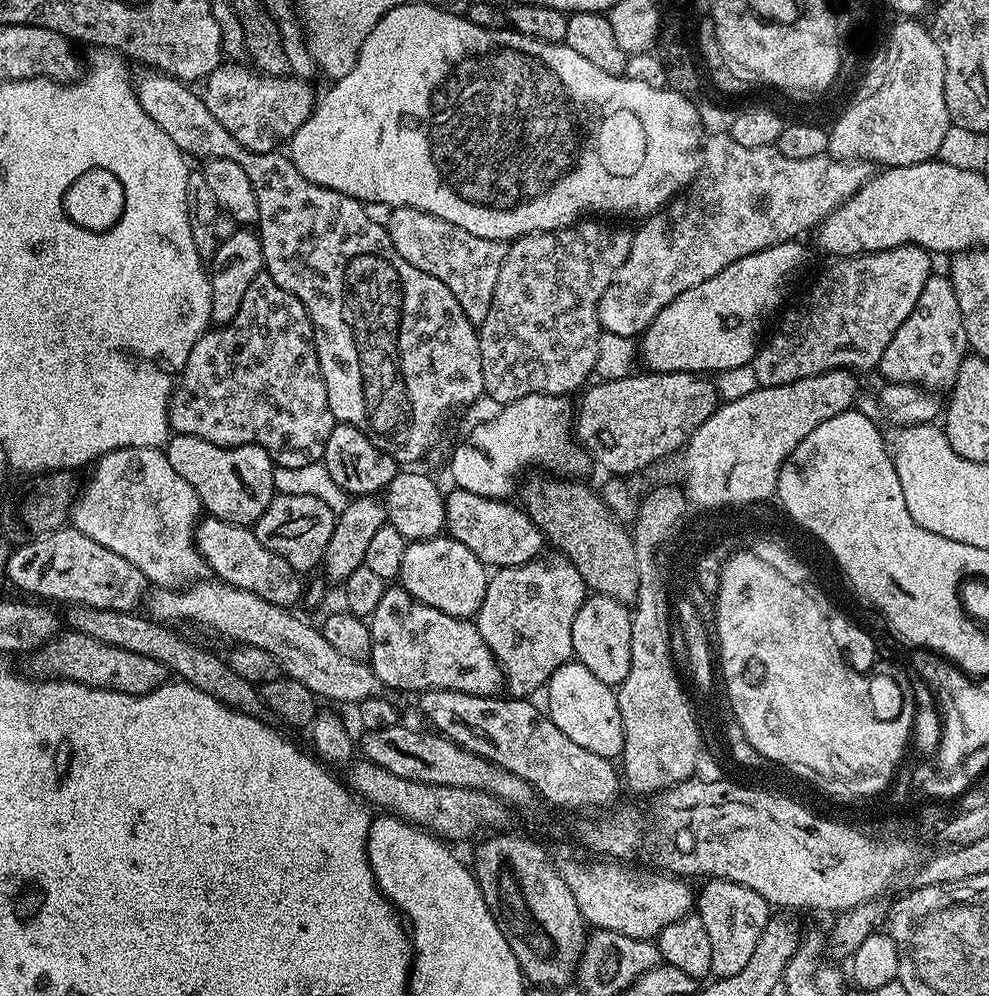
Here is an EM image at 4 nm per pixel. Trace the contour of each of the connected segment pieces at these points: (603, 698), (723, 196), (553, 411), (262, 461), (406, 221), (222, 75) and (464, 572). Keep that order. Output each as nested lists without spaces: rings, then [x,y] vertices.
[[[579,662],[563,664],[548,679],[546,693],[548,692],[548,708],[546,714],[578,746],[586,746],[599,756],[616,758],[623,753],[624,735],[622,734],[622,714],[618,710],[616,692],[609,685],[604,684],[586,666]]]
[[[731,134],[709,135],[702,144],[702,160],[704,165],[699,174],[683,193],[632,232],[630,254],[618,274],[614,274],[614,282],[606,286],[606,294],[602,294],[596,308],[603,331],[639,337],[654,322],[658,310],[670,306],[682,290],[722,274],[726,266],[734,266],[746,254],[800,238],[807,228],[815,229],[834,209],[845,204],[874,175],[873,165],[866,160],[837,160],[828,154],[818,158],[786,158],[775,146],[738,146]]]
[[[530,394],[526,398],[518,398],[514,402],[503,405],[500,412],[493,420],[480,424],[468,440],[464,440],[452,452],[452,484],[462,490],[470,490],[470,494],[482,494],[486,498],[503,500],[511,497],[517,491],[518,479],[523,477],[527,468],[532,470],[543,470],[548,474],[559,474],[564,478],[580,478],[585,474],[590,457],[579,443],[574,439],[573,424],[574,416],[568,412],[569,401],[562,396],[551,396],[550,394]]]
[[[176,434],[169,439],[166,451],[170,466],[174,466],[174,470],[178,470],[178,474],[182,474],[182,478],[186,478],[186,482],[190,482],[190,486],[194,486],[194,490],[200,499],[201,509],[207,515],[216,516],[226,522],[252,526],[255,525],[258,517],[264,513],[266,506],[270,506],[274,495],[272,486],[274,461],[269,456],[268,451],[264,448],[259,448],[257,444],[243,444],[237,448],[223,448],[217,444],[206,442],[197,436]]]
[[[394,208],[388,212],[388,237],[392,240],[392,248],[410,262],[410,266],[418,266],[426,274],[438,278],[438,282],[446,282],[450,294],[458,298],[466,318],[470,322],[479,325],[490,314],[490,306],[494,298],[494,286],[498,282],[498,270],[502,270],[502,262],[508,253],[508,244],[502,240],[483,240],[470,230],[462,230],[462,226],[454,226],[454,222],[446,222],[434,214],[426,214],[417,208]]]
[[[220,63],[203,81],[204,101],[210,114],[214,114],[246,150],[275,152],[283,140],[284,143],[291,141],[298,126],[310,118],[318,103],[318,92],[311,88],[309,81],[295,74],[266,76],[244,64]]]
[[[441,534],[431,540],[411,541],[402,554],[402,570],[398,577],[399,587],[406,589],[418,602],[461,618],[475,617],[482,606],[482,598],[488,589],[489,569],[462,542]]]

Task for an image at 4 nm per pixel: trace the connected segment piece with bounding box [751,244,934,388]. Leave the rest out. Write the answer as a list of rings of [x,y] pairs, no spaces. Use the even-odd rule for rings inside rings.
[[[903,244],[890,250],[869,252],[863,256],[849,256],[837,259],[820,276],[820,281],[805,294],[797,308],[792,308],[776,332],[768,340],[768,345],[761,347],[752,359],[752,369],[758,378],[760,387],[793,384],[802,378],[817,376],[835,368],[875,369],[879,365],[890,338],[910,318],[922,298],[922,286],[926,286],[929,276],[933,275],[933,253],[919,248],[916,244]]]

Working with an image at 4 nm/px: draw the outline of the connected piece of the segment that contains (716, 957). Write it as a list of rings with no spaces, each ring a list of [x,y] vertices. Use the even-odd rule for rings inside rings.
[[[709,879],[704,889],[699,889],[694,900],[695,911],[706,922],[706,934],[710,937],[710,962],[712,976],[719,978],[738,974],[750,962],[750,954],[754,954],[754,946],[762,938],[762,930],[766,930],[770,919],[770,905],[762,894],[750,890],[750,886],[742,886],[729,880]]]

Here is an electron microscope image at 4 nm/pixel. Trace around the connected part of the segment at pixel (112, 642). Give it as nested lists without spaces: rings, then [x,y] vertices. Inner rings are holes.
[[[73,604],[65,607],[62,620],[73,632],[81,632],[90,638],[98,638],[98,642],[106,642],[110,646],[118,646],[122,650],[131,650],[134,654],[146,654],[146,658],[154,658],[154,662],[162,662],[169,673],[177,674],[183,683],[202,690],[202,694],[210,694],[210,698],[218,698],[226,706],[248,716],[263,717],[266,709],[261,700],[257,685],[246,682],[246,678],[238,678],[234,670],[230,670],[227,659],[223,655],[211,652],[184,636],[175,632],[175,627],[167,623],[153,620],[147,615],[139,616],[139,611],[119,612],[109,608],[95,608],[85,604]]]

